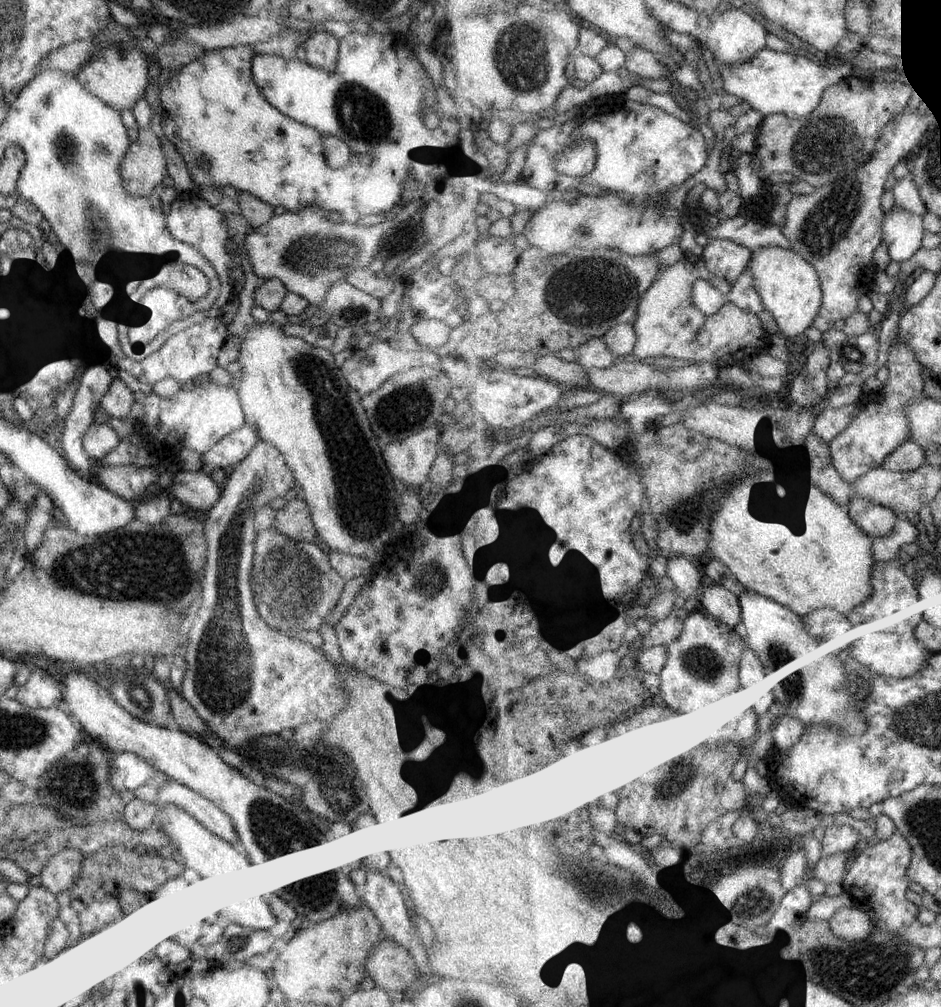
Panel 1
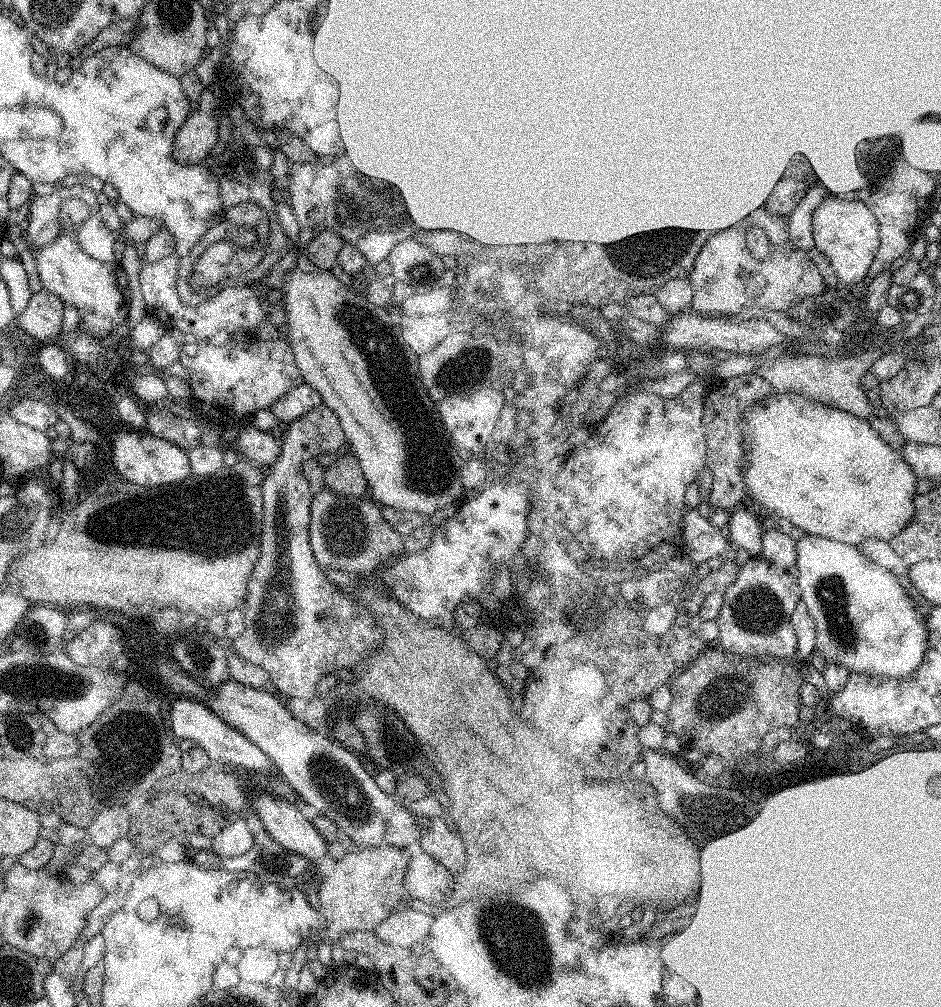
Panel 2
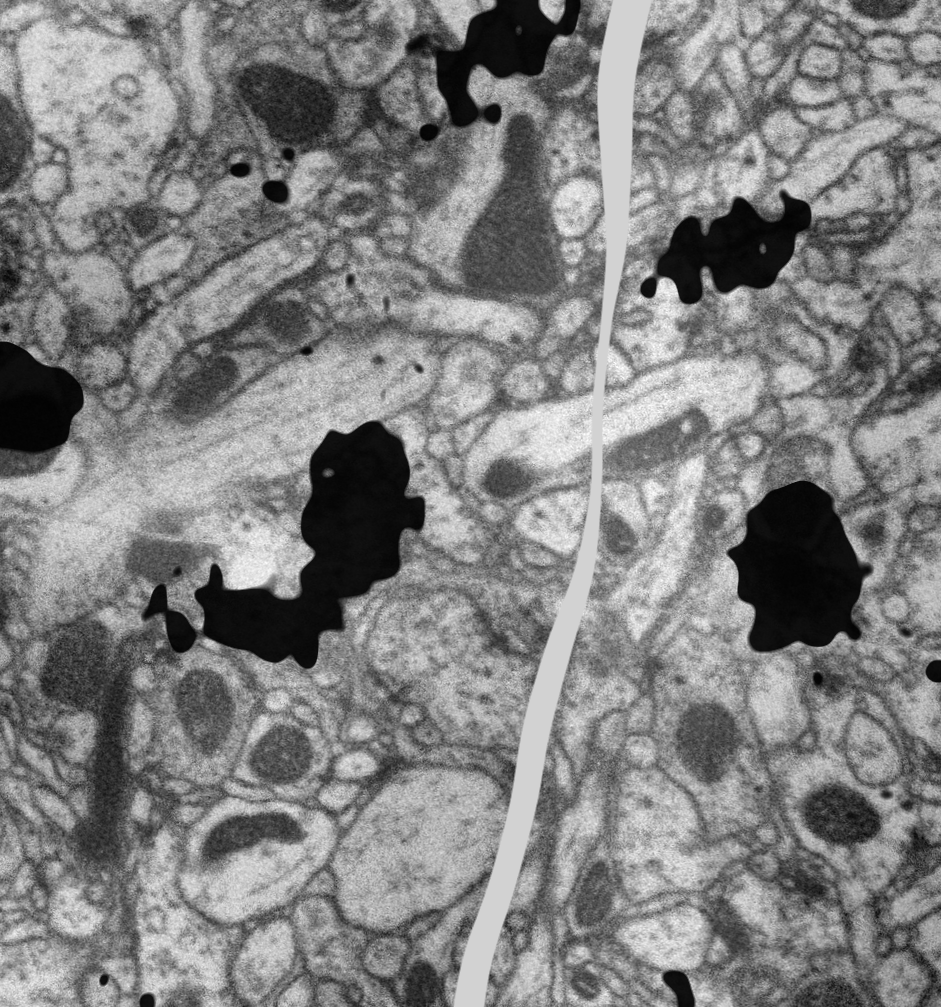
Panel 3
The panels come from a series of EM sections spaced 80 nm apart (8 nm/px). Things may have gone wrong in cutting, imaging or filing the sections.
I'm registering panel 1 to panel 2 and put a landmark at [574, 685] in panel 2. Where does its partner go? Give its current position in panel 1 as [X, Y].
[515, 731]

